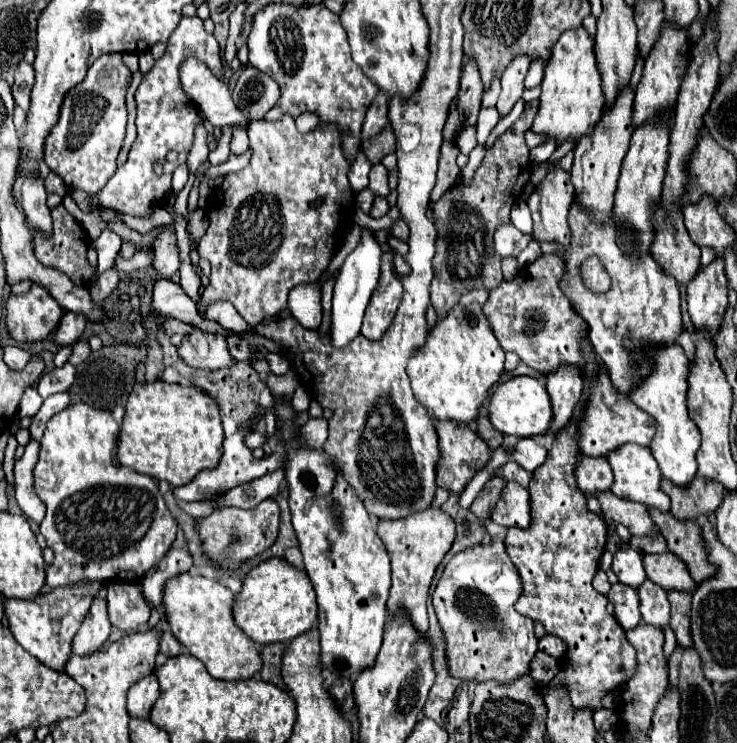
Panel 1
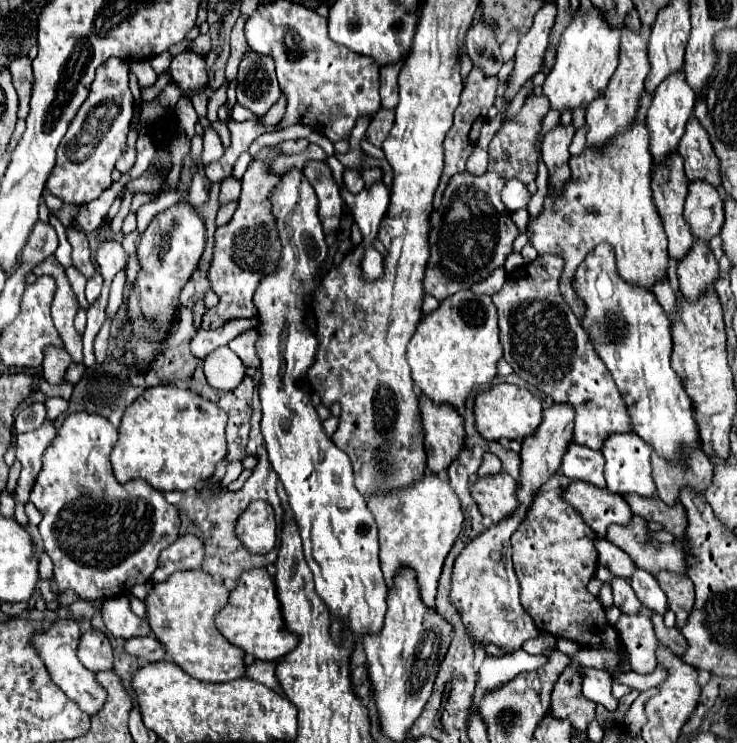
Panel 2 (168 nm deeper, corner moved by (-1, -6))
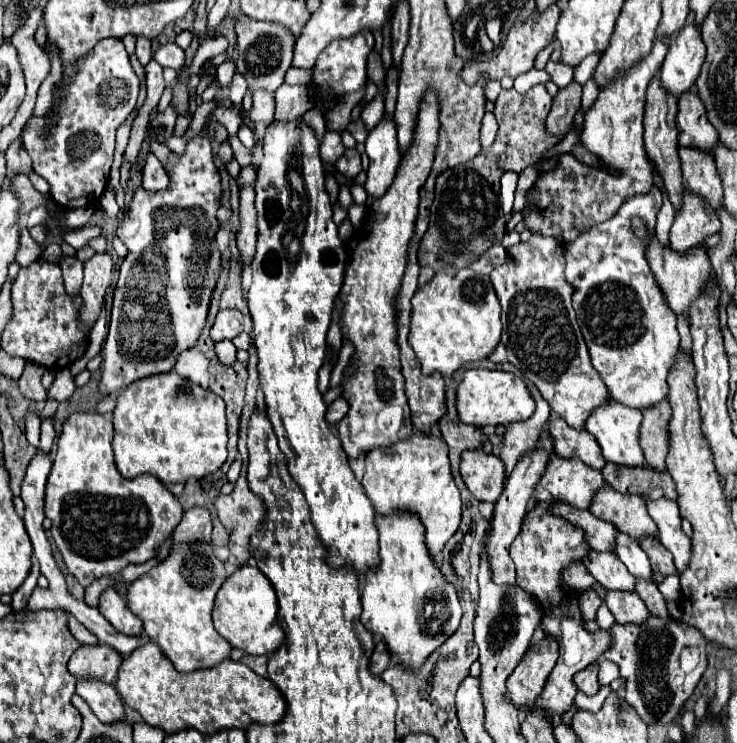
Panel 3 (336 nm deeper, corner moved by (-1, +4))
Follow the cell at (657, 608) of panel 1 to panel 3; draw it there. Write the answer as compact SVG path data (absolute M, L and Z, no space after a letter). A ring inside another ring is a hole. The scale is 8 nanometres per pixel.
M617 531L617 537L615 537L615 555L625 563L625 567L629 569L631 575L643 577L643 579L651 581L649 559L647 559L645 551L639 547L639 543L633 541L633 537Z

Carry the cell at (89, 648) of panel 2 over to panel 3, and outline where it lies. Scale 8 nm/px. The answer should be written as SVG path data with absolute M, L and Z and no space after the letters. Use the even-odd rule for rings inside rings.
M81 645L75 651L75 655L69 659L67 669L75 679L89 677L89 679L113 683L121 661L123 657L107 645L99 645L99 647Z

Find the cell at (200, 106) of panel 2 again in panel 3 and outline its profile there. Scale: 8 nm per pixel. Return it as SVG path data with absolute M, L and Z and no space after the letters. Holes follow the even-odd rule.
M165 43L157 49L153 57L161 67L171 67L175 71L181 71L185 65L185 53L177 43Z

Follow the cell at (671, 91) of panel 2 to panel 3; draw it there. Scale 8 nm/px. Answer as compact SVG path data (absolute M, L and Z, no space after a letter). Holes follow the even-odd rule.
M689 23L681 29L681 33L677 33L677 39L669 43L661 69L661 85L675 95L689 91L699 77L703 61L705 45L701 41L701 29Z

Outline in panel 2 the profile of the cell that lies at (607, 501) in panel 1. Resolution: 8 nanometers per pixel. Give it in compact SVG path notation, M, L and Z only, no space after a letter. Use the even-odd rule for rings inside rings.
M575 481L565 489L565 499L581 511L585 523L593 527L599 537L605 537L609 525L629 525L633 519L633 511L621 495L613 495L607 489L593 487L585 481Z

